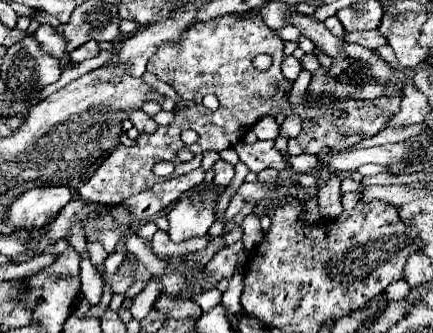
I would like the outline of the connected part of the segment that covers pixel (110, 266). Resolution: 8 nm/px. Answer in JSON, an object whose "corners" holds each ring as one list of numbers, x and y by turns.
{"corners":[[115,252,111,256,107,256,105,260,105,270,107,270,107,282,111,282,111,274,121,266,121,262,125,260,125,252]]}

